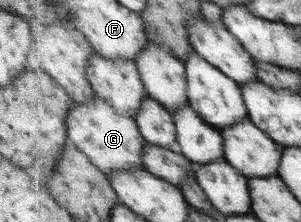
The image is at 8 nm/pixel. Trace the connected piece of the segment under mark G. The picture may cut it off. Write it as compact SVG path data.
M95 96L91 103L77 103L69 112L69 138L106 175L115 171L129 171L145 168L144 148L147 144L133 117L121 114L107 99Z

